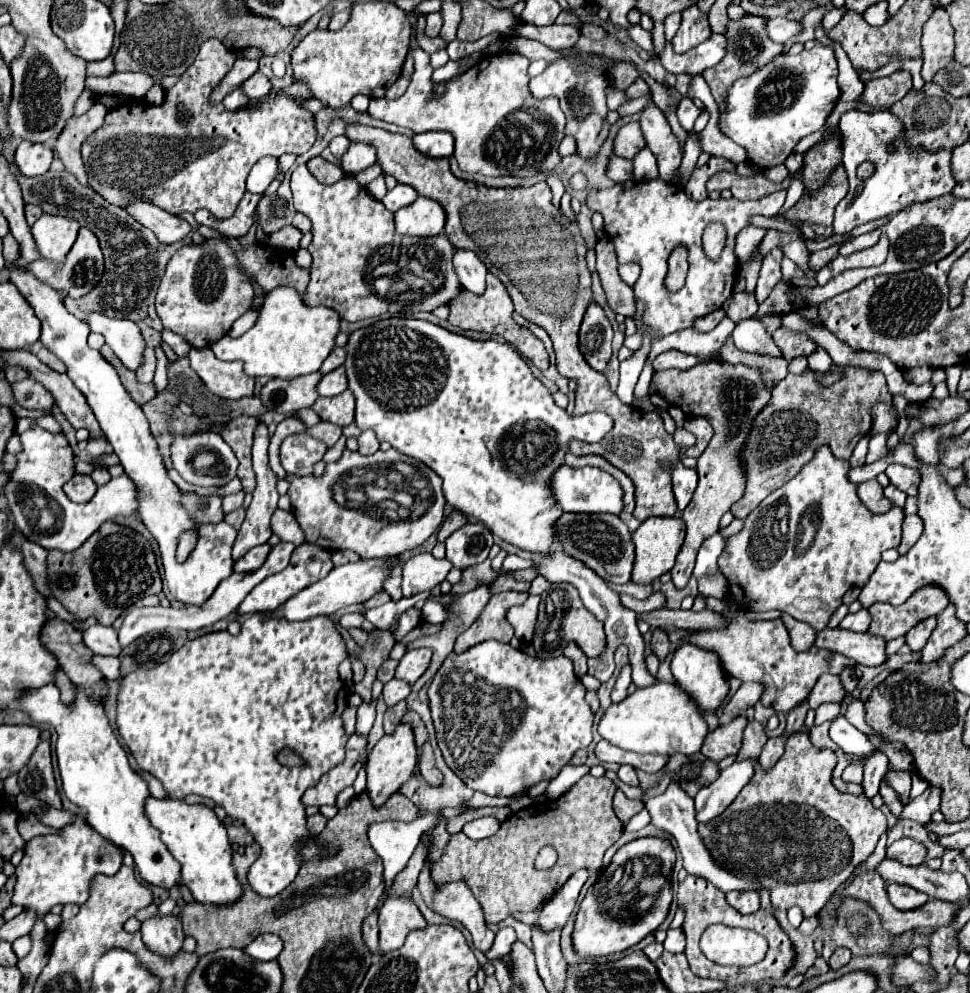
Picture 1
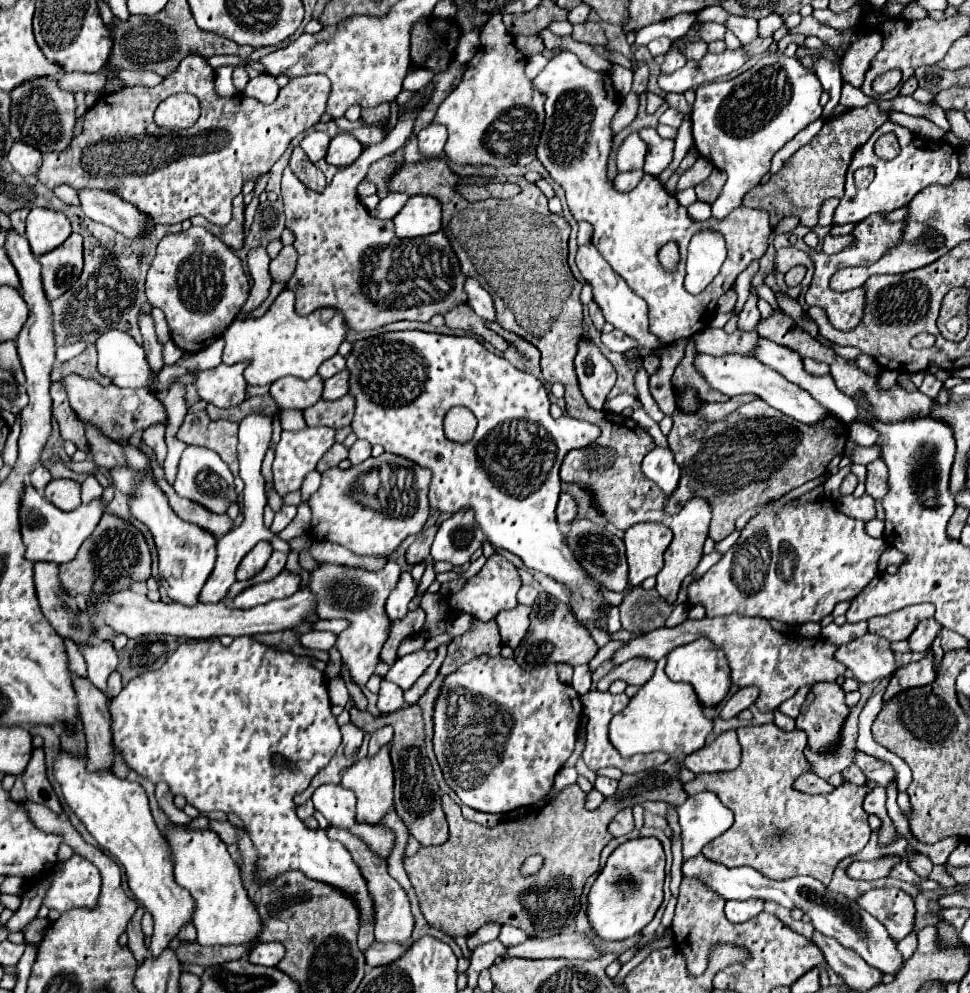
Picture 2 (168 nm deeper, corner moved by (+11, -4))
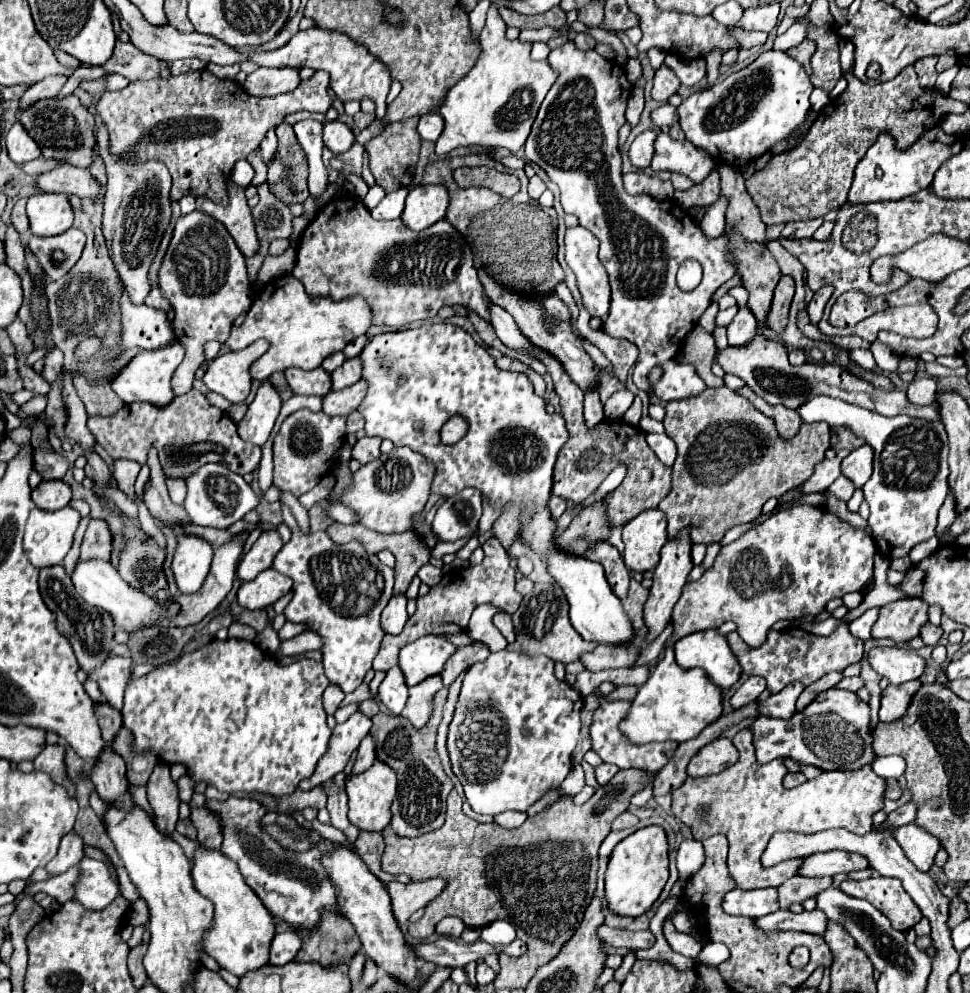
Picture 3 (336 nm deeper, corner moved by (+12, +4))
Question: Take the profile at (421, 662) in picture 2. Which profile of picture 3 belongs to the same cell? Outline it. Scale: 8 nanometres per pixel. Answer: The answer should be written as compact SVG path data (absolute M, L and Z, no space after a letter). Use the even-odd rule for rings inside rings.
M423 636L401 648L399 666L403 668L405 682L415 686L429 676L441 674L445 662L455 654L457 646L447 642L445 636Z

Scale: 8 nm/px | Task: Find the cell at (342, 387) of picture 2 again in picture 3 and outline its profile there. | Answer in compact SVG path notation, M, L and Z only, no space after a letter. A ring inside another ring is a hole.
M359 358L345 360L345 364L337 368L331 376L333 376L333 390L343 390L347 386L353 386L361 378L361 360Z

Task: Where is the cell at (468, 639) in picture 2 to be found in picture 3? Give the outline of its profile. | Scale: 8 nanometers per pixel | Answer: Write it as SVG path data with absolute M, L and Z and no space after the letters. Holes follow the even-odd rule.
M481 642L459 648L455 652L455 656L451 656L451 660L447 662L447 668L445 668L443 676L441 676L445 688L449 688L463 670L467 670L469 666L473 666L477 662L483 662L487 656L489 656L489 650Z

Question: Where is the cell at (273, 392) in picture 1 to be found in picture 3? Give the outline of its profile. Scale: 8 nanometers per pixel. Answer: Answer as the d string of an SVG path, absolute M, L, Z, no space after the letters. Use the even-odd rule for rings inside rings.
M287 368L285 376L293 394L325 396L331 390L331 374L325 372L323 368L315 368L309 372L299 368Z

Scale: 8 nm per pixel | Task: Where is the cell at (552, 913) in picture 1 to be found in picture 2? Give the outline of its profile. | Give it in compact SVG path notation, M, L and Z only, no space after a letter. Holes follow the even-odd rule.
M502 926L498 938L500 938L500 942L506 944L506 946L516 946L516 944L524 942L524 940L528 938L528 934L526 934L524 930L514 928L514 926Z

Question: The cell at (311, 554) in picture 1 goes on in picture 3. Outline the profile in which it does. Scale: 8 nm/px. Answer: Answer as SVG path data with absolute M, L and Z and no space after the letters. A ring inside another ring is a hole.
M273 568L261 572L255 580L243 582L237 600L247 610L263 610L271 604L275 604L281 596L289 594L293 586L293 580Z

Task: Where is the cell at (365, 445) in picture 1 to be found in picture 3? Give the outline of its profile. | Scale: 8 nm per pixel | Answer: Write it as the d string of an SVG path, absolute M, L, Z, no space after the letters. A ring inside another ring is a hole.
M363 436L363 438L359 438L357 444L353 446L353 458L359 460L361 464L369 464L369 462L373 462L375 458L381 456L379 446L381 446L381 438Z

